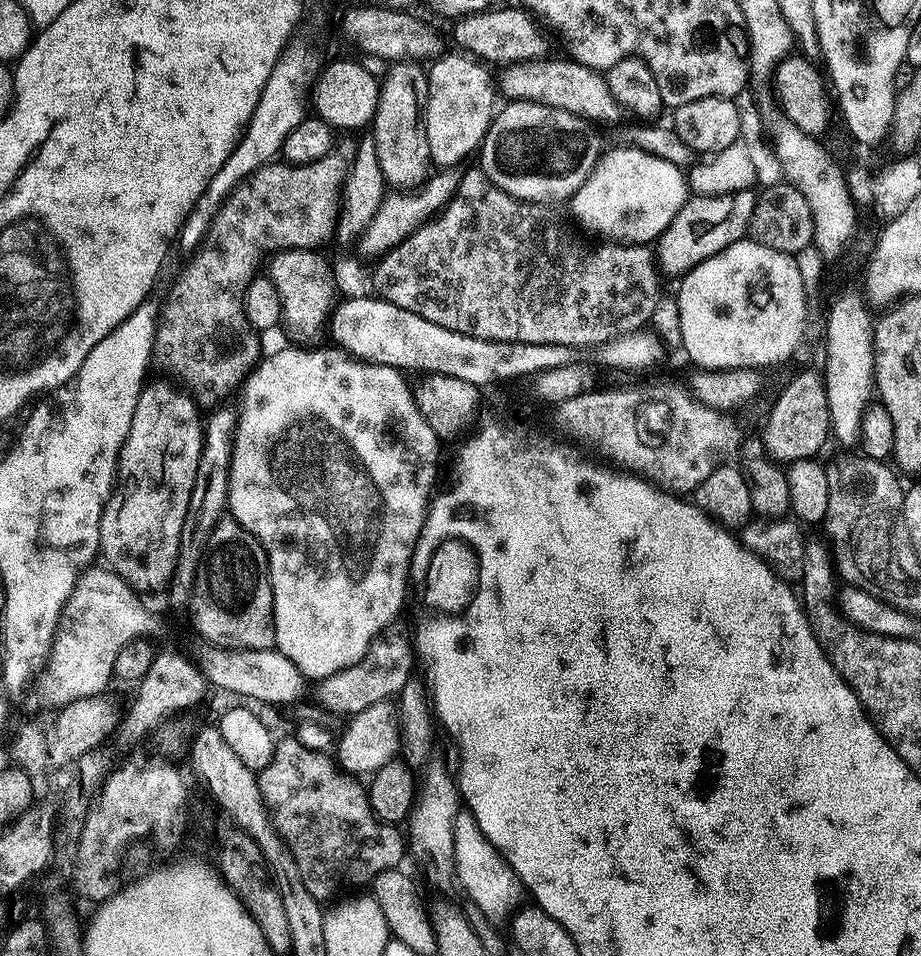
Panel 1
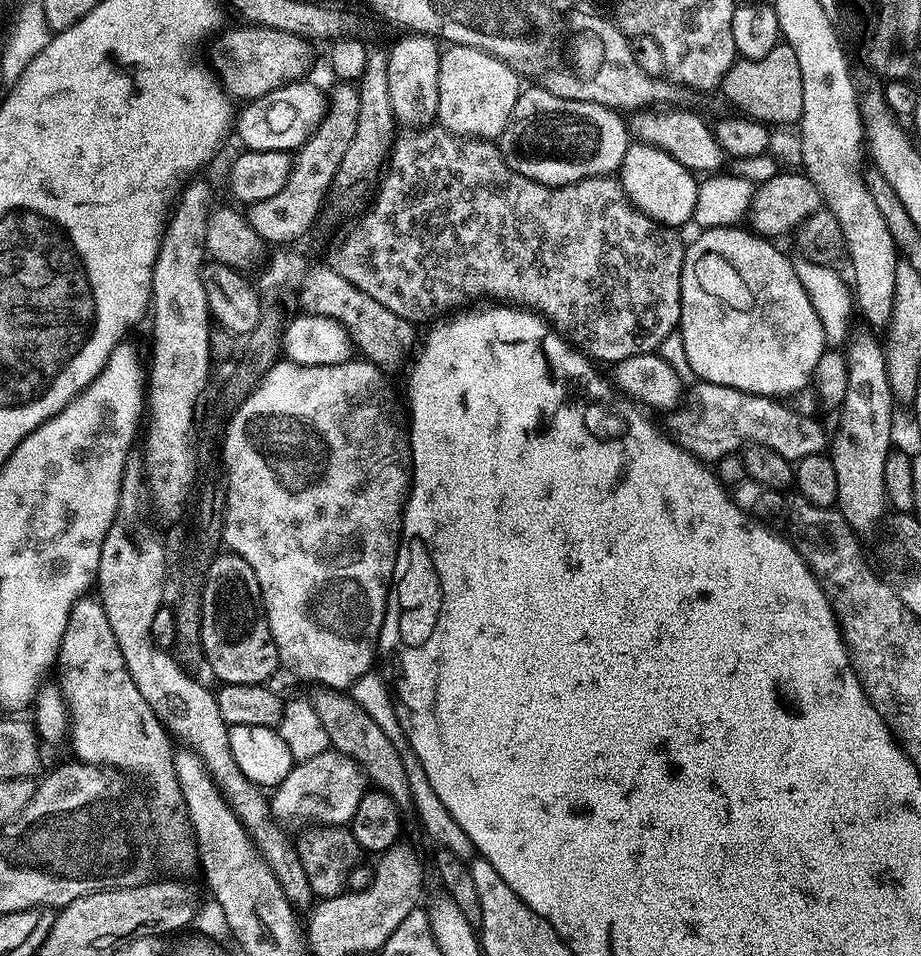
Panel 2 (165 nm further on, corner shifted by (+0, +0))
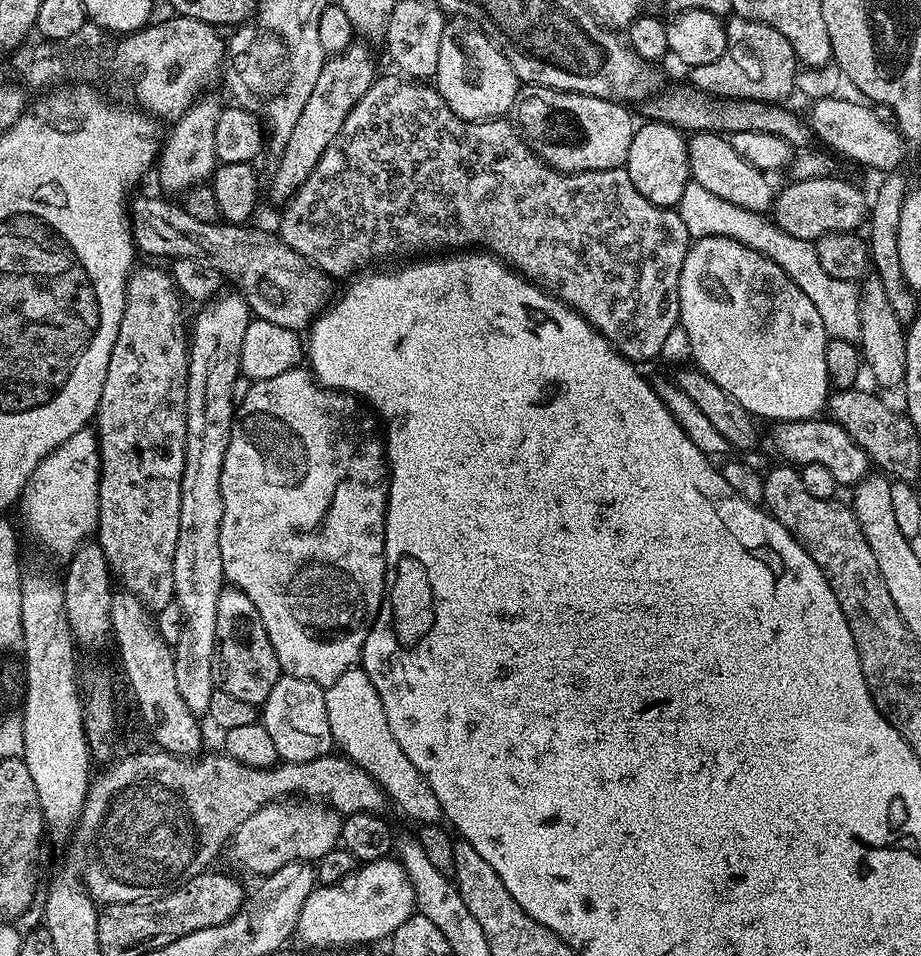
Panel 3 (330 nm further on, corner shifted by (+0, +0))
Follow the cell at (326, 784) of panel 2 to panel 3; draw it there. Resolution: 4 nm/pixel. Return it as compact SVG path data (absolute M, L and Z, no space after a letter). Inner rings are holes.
M300 798L277 800L250 814L250 818L238 826L230 841L232 860L242 871L253 872L256 878L282 870L286 862L319 862L340 844L341 823L341 813L319 802L305 802Z

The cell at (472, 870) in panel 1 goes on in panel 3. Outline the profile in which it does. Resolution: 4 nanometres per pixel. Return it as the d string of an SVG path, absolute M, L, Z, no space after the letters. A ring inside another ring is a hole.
M357 666L346 670L338 682L324 688L326 710L330 718L330 734L333 745L347 759L354 761L360 768L365 768L377 784L384 789L387 797L396 802L397 806L416 820L417 825L441 823L444 811L430 790L428 779L402 754L402 746L398 746L398 738L390 734L390 726L386 722L386 710L382 710L382 698L378 698L378 690L364 673L363 667Z

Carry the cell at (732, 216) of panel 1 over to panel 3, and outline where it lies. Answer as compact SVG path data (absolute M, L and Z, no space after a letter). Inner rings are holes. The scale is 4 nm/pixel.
M839 175L810 178L809 181L792 180L774 196L774 219L776 225L794 238L822 239L831 232L856 232L867 221L870 200L860 188L855 188L848 180L840 180Z

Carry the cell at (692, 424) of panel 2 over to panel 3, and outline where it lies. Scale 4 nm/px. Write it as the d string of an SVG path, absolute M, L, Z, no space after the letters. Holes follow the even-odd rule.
M831 418L814 420L781 420L775 425L776 448L785 456L785 461L796 466L821 464L834 474L837 485L855 486L869 475L870 459L862 446Z

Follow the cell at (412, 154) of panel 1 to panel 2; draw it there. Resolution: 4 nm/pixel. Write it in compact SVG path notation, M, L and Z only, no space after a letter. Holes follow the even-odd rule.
M404 34L392 49L387 49L386 82L390 84L390 110L395 123L404 130L429 127L438 110L438 66L441 49L427 34Z

